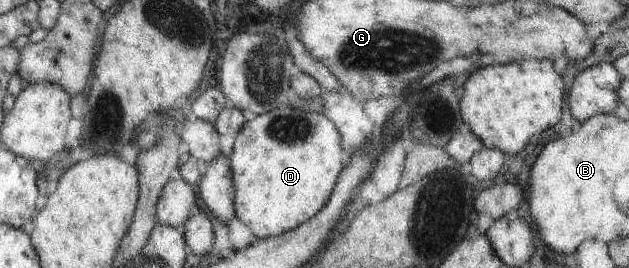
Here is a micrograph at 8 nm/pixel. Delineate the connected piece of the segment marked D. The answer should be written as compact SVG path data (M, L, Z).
M286 104L256 115L245 122L235 135L232 152L227 158L235 218L258 239L292 230L314 216L326 204L338 173L349 160L338 131L322 113L302 112Z

